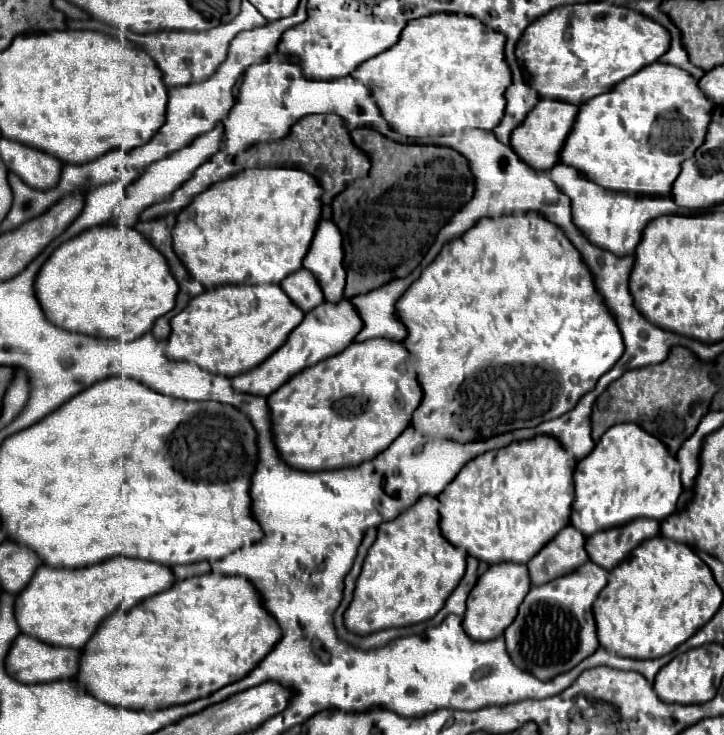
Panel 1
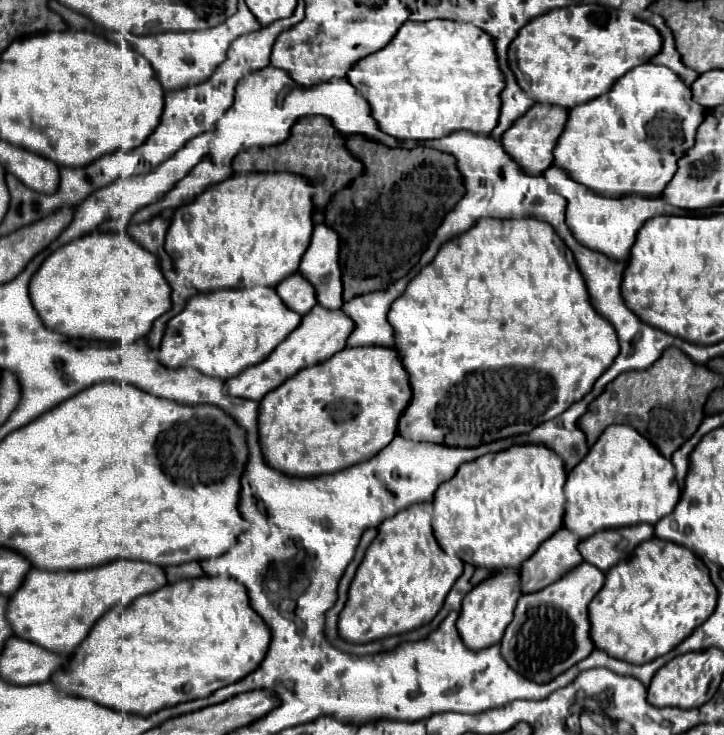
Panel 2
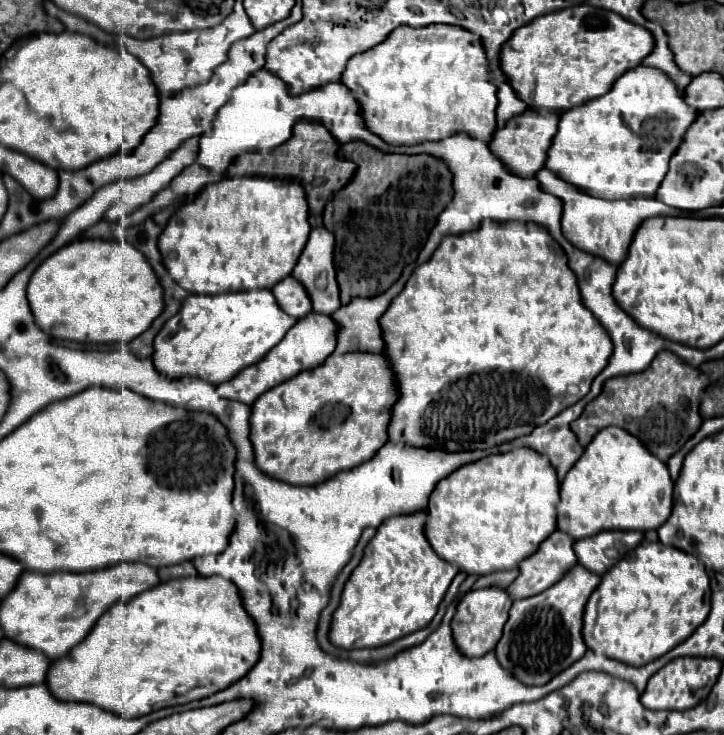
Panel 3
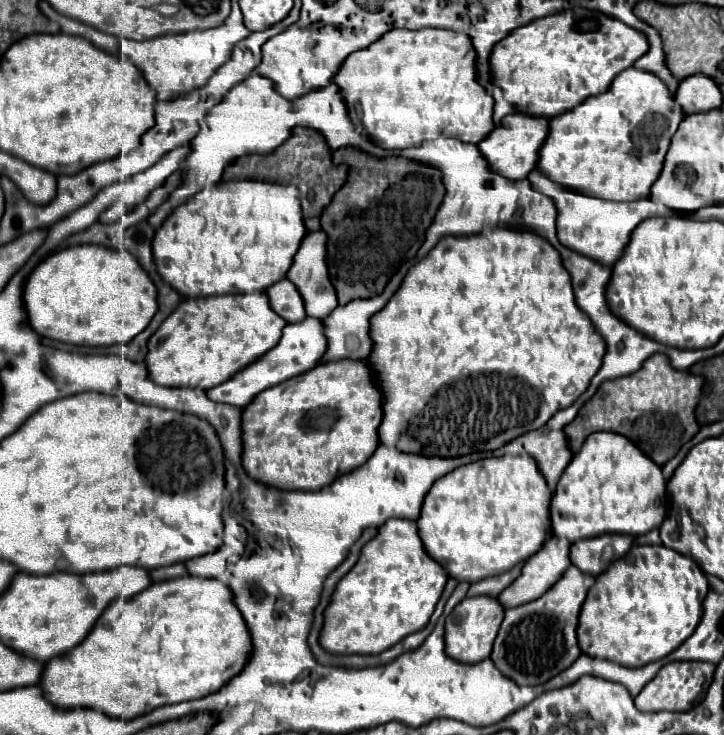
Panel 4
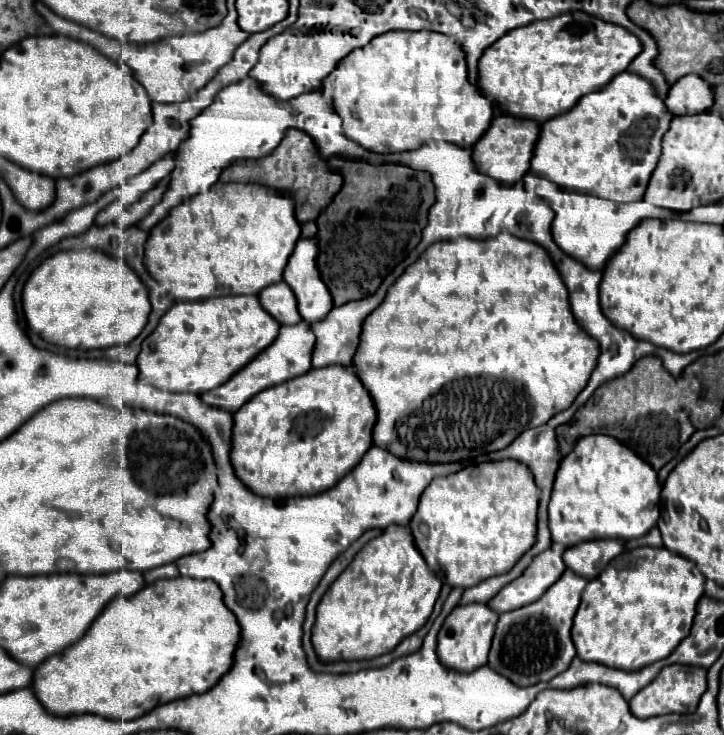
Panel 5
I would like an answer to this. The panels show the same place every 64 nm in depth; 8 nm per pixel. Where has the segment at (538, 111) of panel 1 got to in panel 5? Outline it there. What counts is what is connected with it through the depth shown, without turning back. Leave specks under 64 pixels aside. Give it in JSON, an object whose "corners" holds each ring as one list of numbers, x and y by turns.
{"corners":[[498,116,492,120,490,128,482,134,482,138,472,146,472,162,480,174,486,174,494,180,500,180,502,186,512,186,528,172,530,158,534,152,534,142,538,138,538,128,534,120]]}

